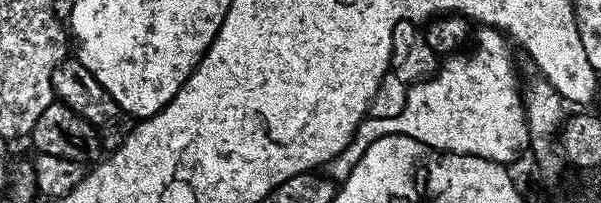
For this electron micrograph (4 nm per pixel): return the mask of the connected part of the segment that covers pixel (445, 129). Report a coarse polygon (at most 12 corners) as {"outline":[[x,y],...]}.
{"outline":[[479,27],[370,116],[325,165],[346,180],[376,138],[513,165],[530,131],[507,37]]}

